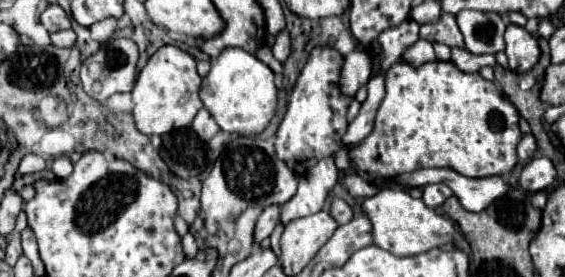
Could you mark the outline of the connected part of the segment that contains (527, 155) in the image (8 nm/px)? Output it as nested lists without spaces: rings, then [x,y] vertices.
[[[525,135],[517,147],[517,157],[521,161],[529,161],[533,157],[533,153],[537,151],[537,141],[533,135]]]

